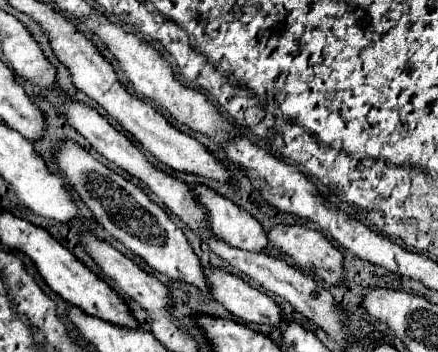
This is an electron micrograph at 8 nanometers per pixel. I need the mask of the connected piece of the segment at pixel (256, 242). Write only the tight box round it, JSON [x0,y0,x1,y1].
[195,186,269,252]

